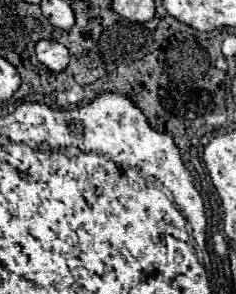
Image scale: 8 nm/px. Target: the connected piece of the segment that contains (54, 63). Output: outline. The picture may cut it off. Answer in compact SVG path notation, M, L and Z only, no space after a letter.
M41 39L35 45L37 57L43 65L47 65L51 71L63 71L69 65L69 51L65 45L53 41L53 39Z

